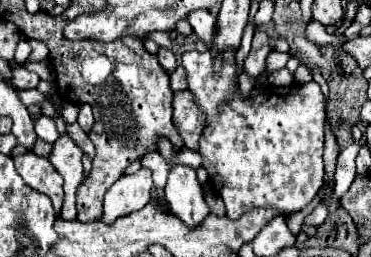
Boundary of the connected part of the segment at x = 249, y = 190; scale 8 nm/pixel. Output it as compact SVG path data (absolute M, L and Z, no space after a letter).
M211 51L183 53L183 67L187 71L187 87L195 93L201 111L207 115L207 127L199 139L199 151L205 149L203 167L209 173L213 189L223 197L227 215L239 217L255 207L277 209L279 213L295 213L303 209L319 193L323 185L323 133L325 133L325 95L315 81L293 85L289 93L261 93L257 99L241 97L235 83L235 53L225 53L225 63L219 73L211 71Z

